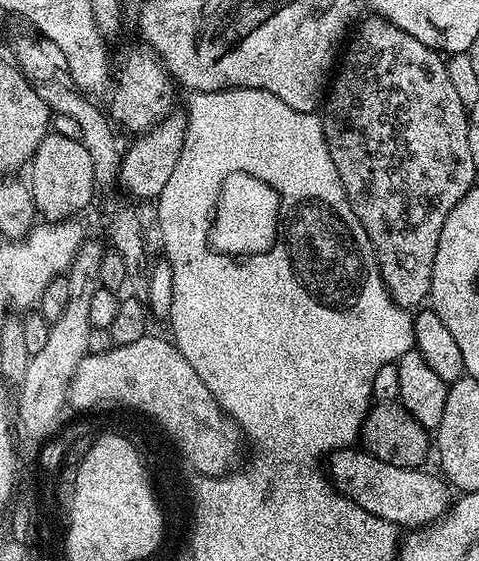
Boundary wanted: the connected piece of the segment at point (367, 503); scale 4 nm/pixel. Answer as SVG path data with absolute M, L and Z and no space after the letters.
M359 447L337 449L325 461L325 472L337 492L344 493L351 501L355 501L358 507L364 508L365 511L371 512L393 525L398 527L407 525L408 530L433 524L449 508L449 500L447 501L448 482L442 476L436 475L434 477L433 474L426 473L425 470L426 468L423 467L418 469L393 467L393 463L385 463L381 459L377 459L372 453L368 453Z

